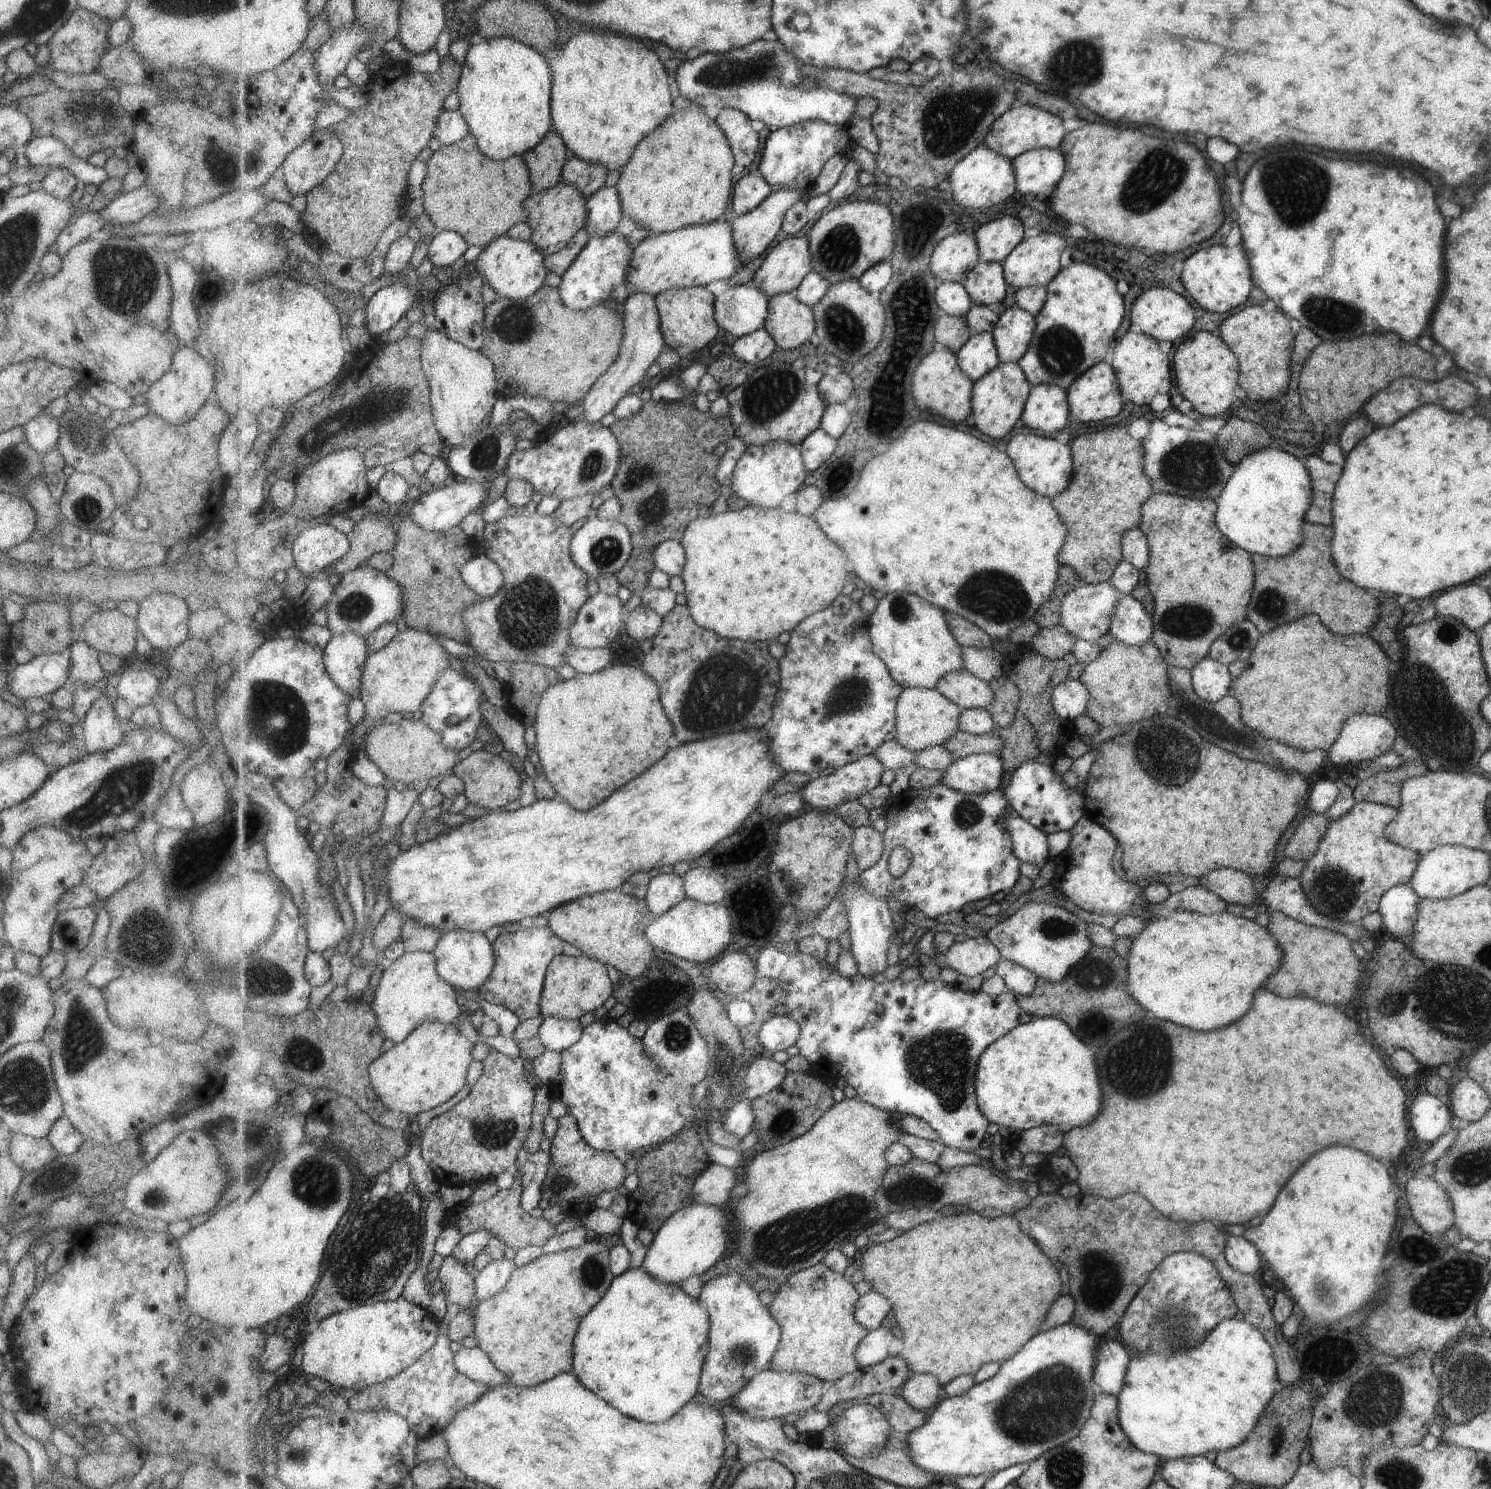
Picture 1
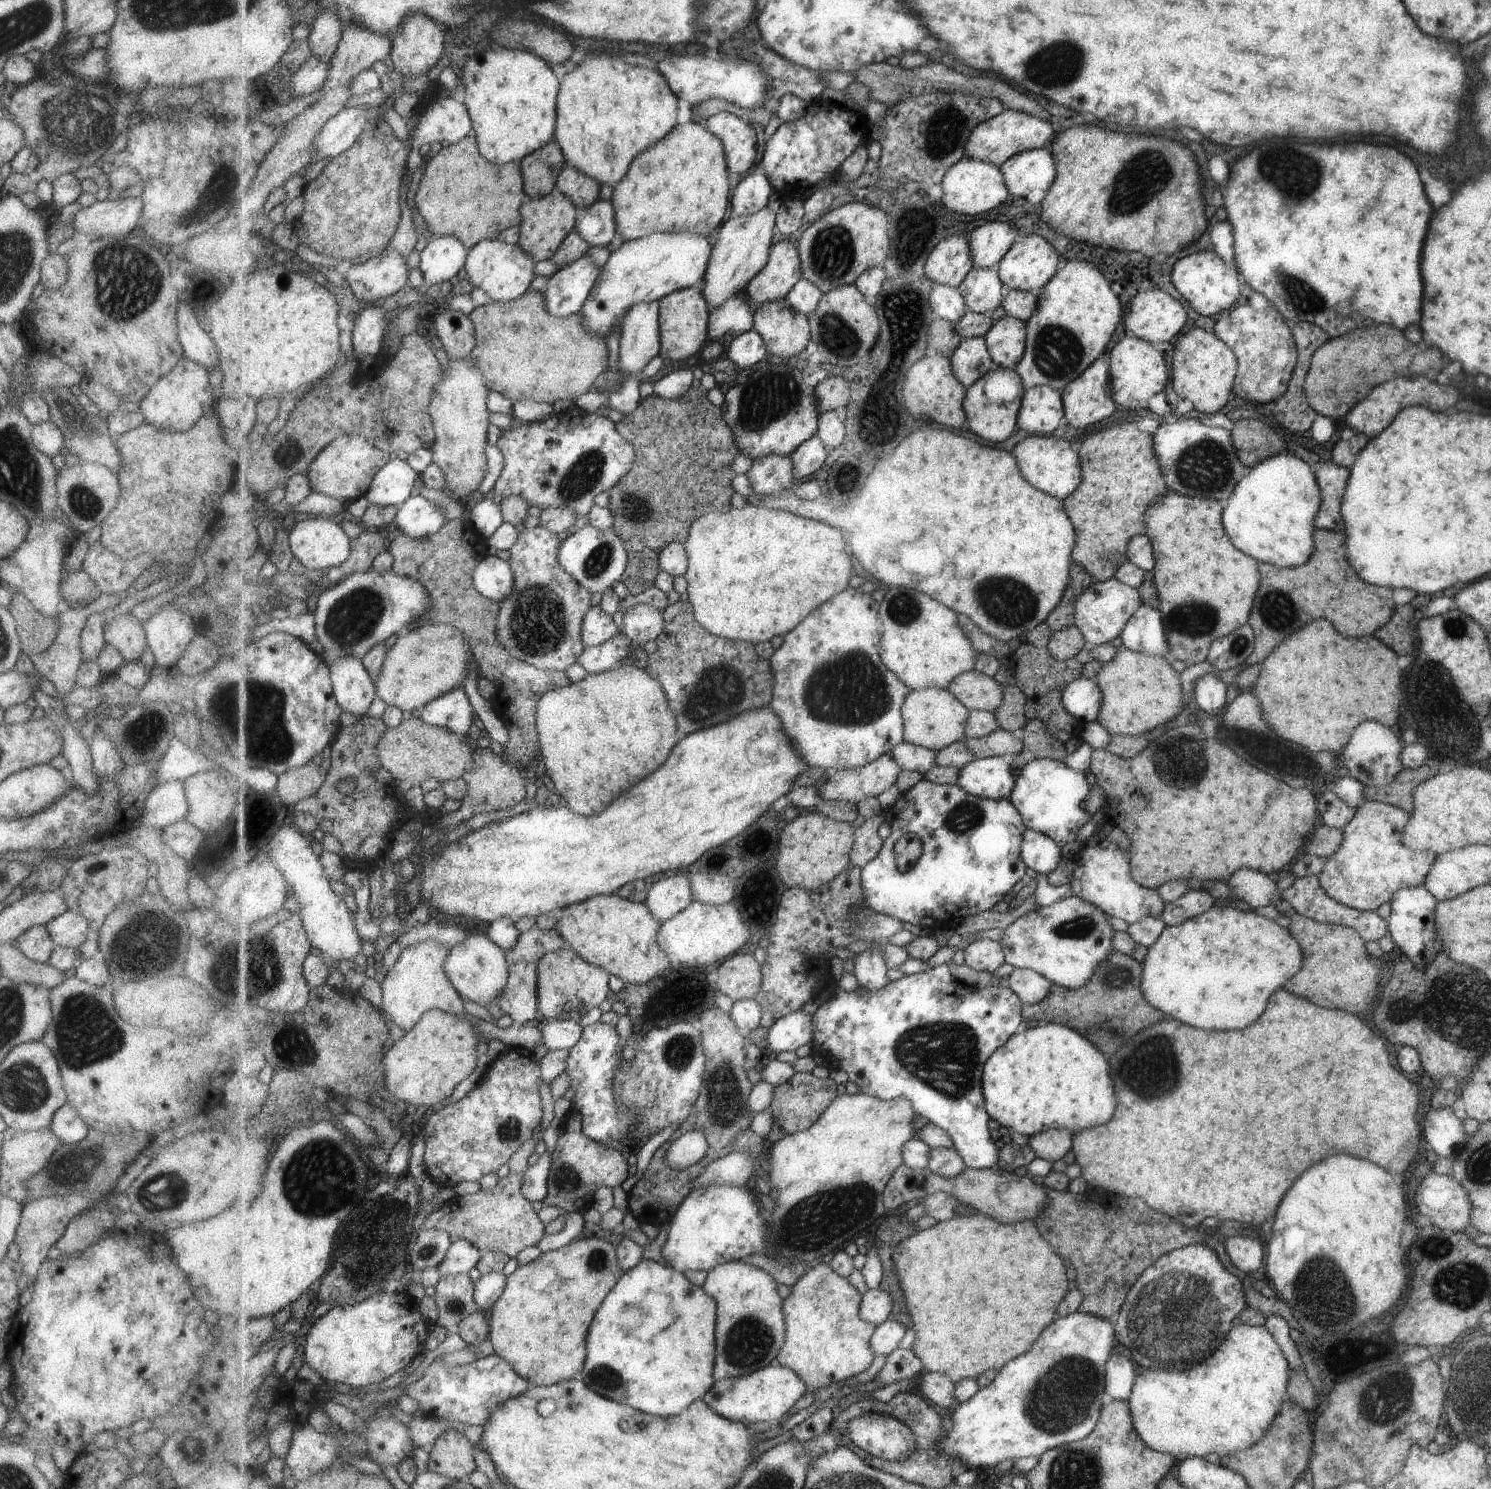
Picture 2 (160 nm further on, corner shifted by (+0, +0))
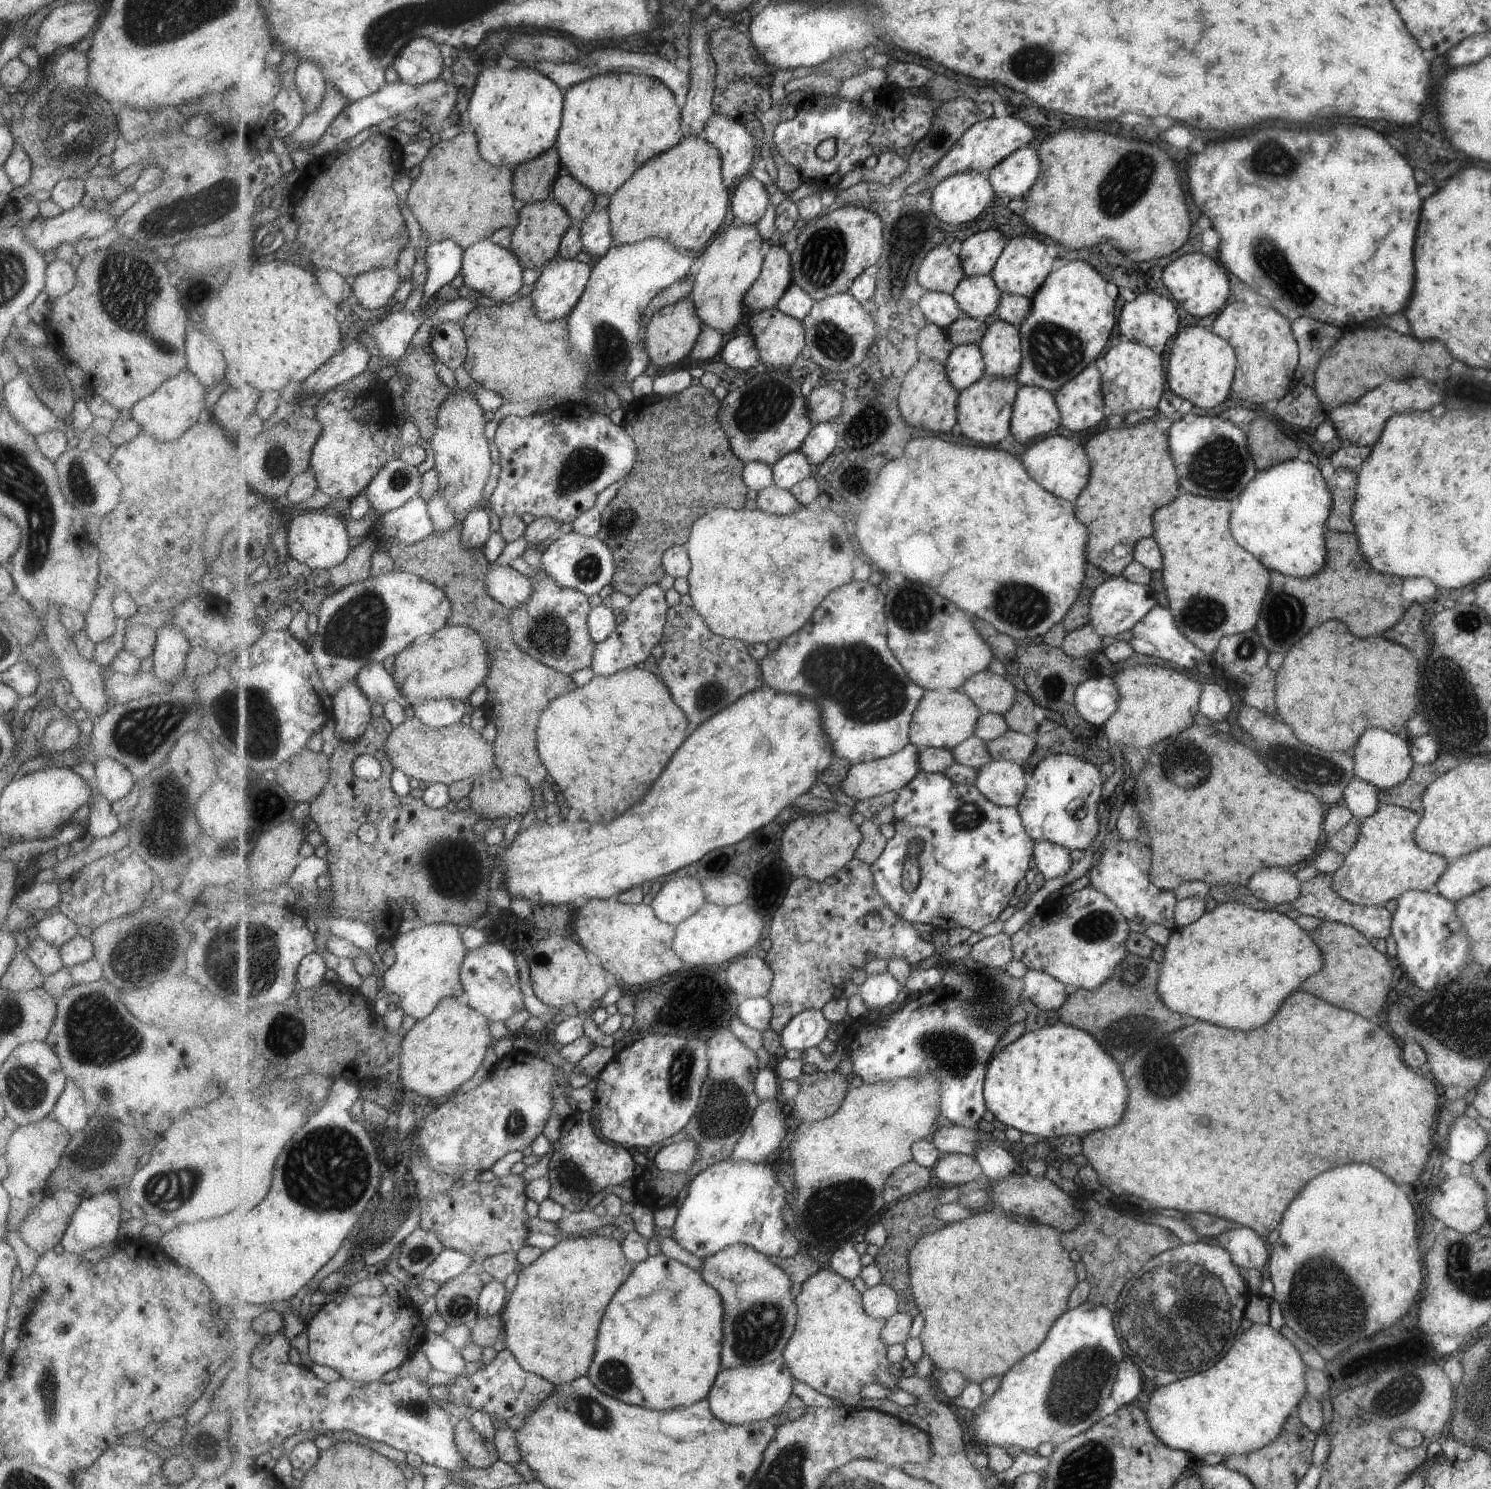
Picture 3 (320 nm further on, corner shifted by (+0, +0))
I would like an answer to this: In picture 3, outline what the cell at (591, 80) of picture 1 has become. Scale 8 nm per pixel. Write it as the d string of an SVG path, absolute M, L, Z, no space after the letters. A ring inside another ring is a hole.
M609 73L580 82L564 93L564 119L556 143L562 164L579 182L596 194L613 196L653 156L665 153L683 140L682 109L675 93L658 78L633 73Z

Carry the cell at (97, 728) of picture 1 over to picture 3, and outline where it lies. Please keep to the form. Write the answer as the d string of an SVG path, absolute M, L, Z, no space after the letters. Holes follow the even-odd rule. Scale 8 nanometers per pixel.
M99 756L94 761L94 778L91 785L107 798L107 802L125 796L134 784L134 776L119 762L107 756Z

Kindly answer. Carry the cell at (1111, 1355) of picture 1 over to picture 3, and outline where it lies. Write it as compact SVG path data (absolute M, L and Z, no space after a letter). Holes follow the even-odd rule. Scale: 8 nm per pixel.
M1129 1358L1121 1361L1118 1366L1112 1398L1119 1407L1121 1404L1129 1404L1141 1392L1143 1380L1137 1367L1136 1363Z

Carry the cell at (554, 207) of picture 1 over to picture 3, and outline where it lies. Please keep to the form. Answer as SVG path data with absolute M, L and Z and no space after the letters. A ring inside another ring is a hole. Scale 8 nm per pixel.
M554 197L526 203L520 210L520 221L514 228L510 248L520 259L521 266L526 270L537 268L559 257L562 237L572 228L571 218L565 207Z

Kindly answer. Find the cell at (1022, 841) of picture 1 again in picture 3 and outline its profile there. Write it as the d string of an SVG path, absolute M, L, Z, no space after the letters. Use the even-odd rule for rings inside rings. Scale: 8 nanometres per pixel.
M1036 841L1034 857L1036 869L1045 879L1063 876L1071 866L1069 849L1049 841Z

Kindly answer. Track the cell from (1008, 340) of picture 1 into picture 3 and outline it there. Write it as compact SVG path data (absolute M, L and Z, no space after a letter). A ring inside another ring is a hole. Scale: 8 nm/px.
M999 319L988 326L979 346L984 354L987 375L1017 378L1024 358L1019 327Z

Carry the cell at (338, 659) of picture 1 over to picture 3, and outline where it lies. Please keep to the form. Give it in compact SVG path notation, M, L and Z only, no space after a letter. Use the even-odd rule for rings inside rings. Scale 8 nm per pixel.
M357 678L345 682L334 696L335 736L343 741L360 739L372 721L372 703Z

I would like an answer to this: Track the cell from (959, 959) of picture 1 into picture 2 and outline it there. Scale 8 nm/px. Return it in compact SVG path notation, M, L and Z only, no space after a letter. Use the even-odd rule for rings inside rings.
M978 940L964 948L964 964L975 971L1001 969L1006 964L1003 944L995 940Z

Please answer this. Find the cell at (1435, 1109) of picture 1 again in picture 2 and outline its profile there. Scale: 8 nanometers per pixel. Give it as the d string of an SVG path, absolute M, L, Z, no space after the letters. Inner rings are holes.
M1454 1107L1431 1109L1422 1122L1425 1143L1429 1144L1438 1157L1451 1156L1468 1135L1463 1134L1461 1121L1453 1113Z

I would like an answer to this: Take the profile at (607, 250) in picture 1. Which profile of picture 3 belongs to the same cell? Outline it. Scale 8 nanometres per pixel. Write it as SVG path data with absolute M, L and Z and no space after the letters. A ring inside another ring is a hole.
M557 257L544 266L543 274L534 284L534 289L529 296L535 304L537 316L543 322L555 322L567 318L575 308L581 296L585 294L589 279L592 277L592 268L589 264L578 262L577 260L565 260L563 257Z

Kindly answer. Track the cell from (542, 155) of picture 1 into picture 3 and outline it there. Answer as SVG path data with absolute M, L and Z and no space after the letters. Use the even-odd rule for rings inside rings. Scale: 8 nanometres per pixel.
M556 147L541 154L541 157L517 165L514 178L516 198L526 203L552 198L554 182L562 165L560 151Z

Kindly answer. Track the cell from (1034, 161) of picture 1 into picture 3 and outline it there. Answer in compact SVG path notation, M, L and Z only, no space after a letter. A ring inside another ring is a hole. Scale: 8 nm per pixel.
M1021 147L989 171L995 196L1025 197L1041 174L1038 148Z

